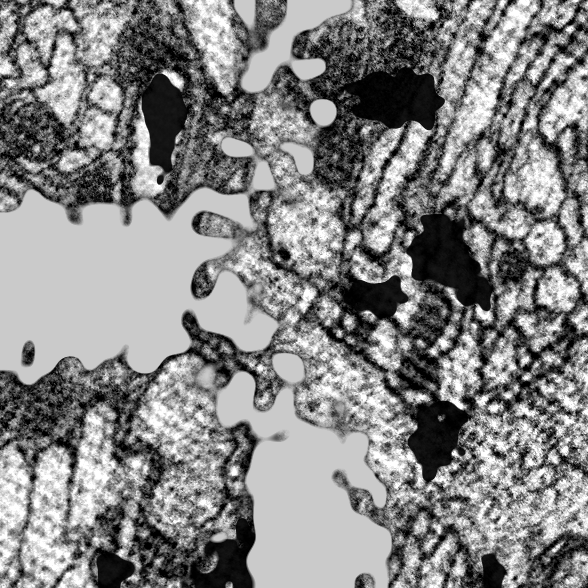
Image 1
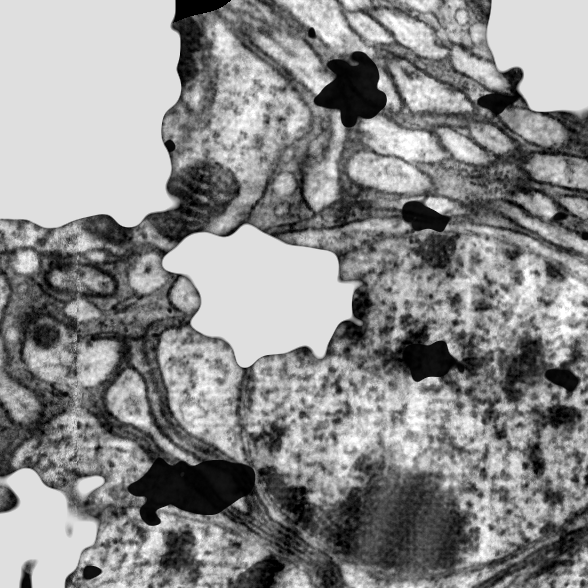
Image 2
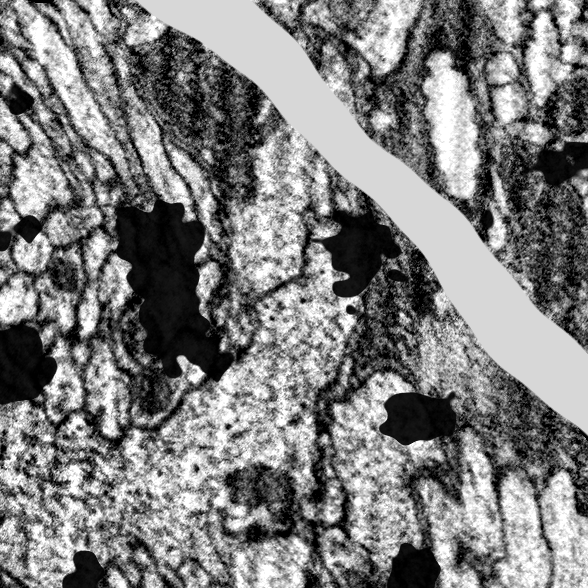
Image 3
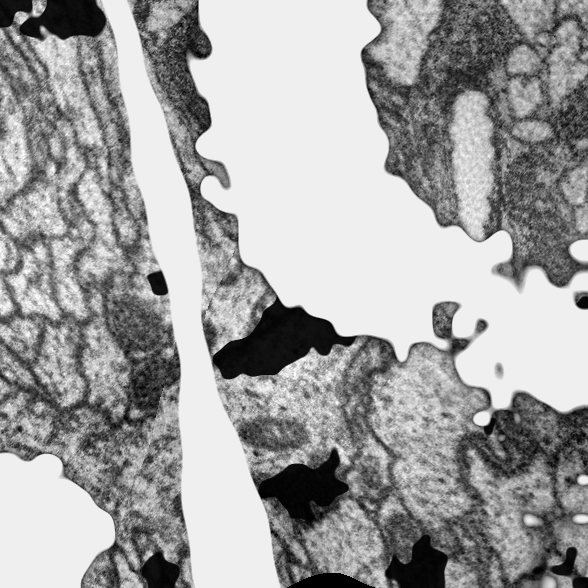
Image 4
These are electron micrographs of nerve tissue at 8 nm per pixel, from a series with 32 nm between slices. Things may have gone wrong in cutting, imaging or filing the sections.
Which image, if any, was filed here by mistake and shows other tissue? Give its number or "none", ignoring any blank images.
2

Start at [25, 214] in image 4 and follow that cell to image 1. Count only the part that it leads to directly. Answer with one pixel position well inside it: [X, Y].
[514, 221]

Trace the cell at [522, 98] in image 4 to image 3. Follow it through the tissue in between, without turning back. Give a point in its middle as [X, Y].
[510, 104]

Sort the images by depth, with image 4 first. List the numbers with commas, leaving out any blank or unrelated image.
4, 3, 1

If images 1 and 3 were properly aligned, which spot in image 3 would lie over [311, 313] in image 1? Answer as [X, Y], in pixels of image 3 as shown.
[261, 329]

